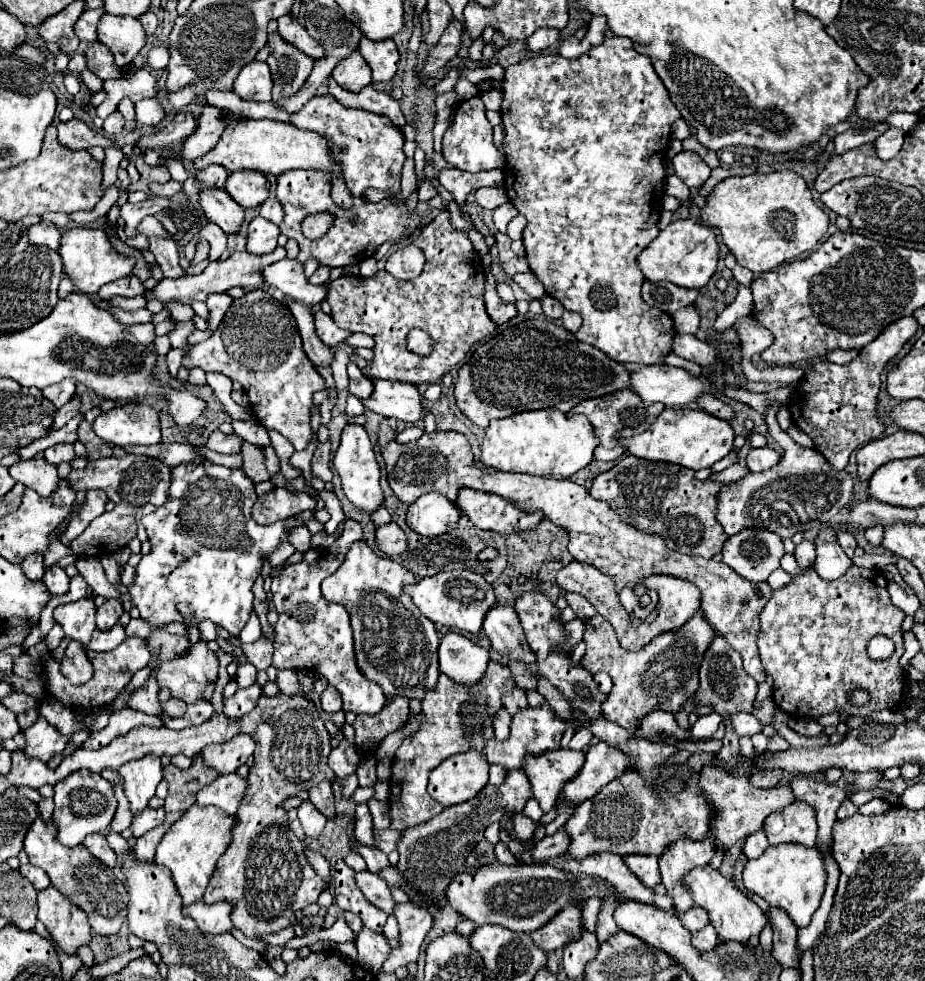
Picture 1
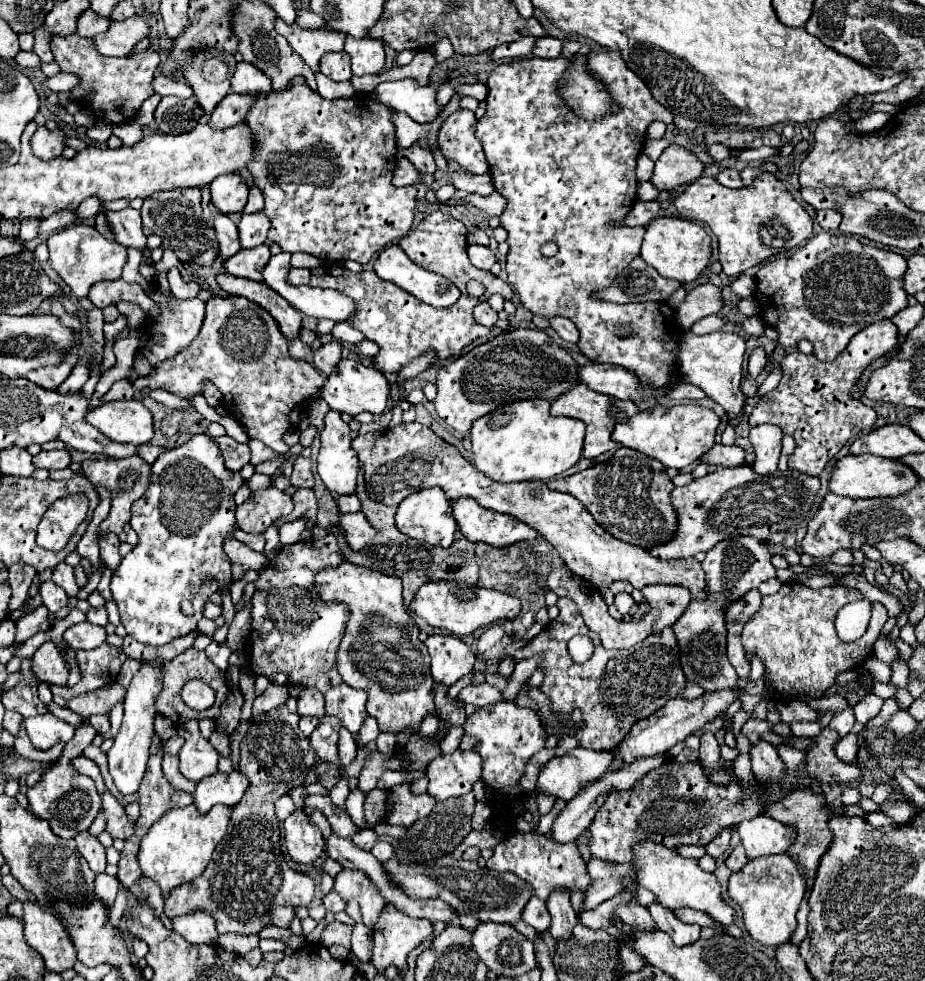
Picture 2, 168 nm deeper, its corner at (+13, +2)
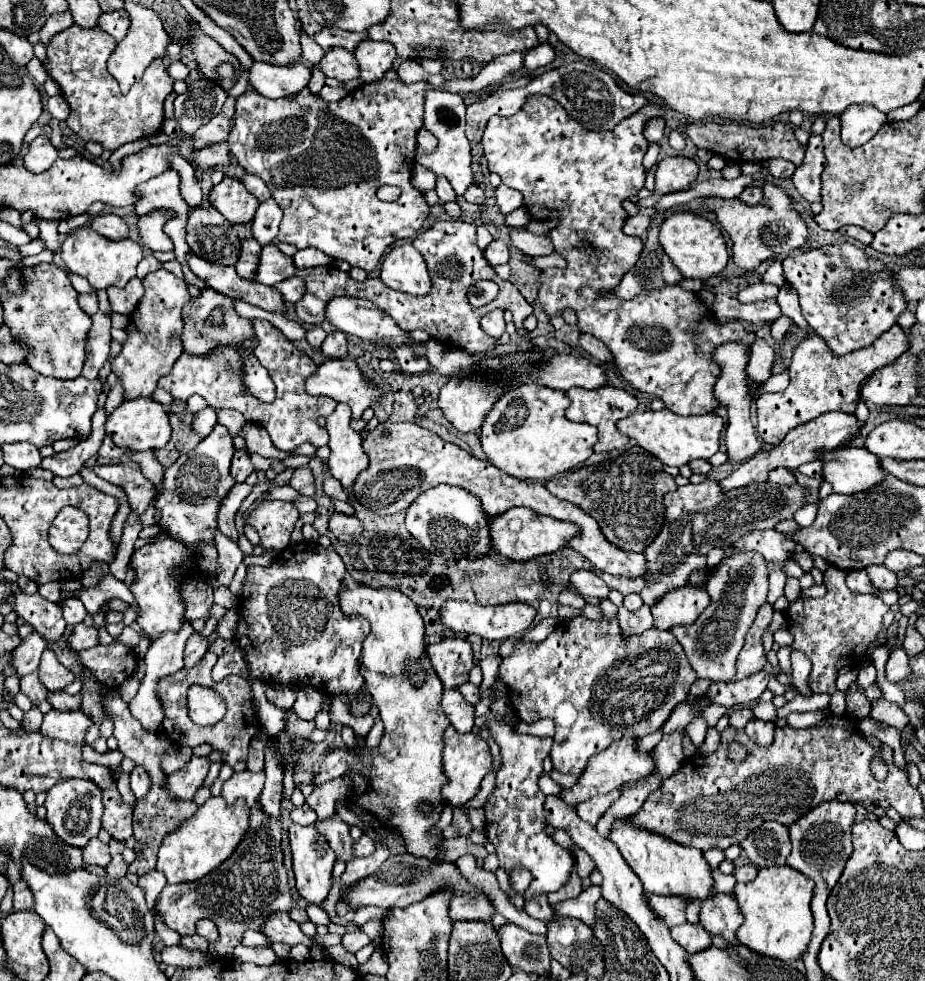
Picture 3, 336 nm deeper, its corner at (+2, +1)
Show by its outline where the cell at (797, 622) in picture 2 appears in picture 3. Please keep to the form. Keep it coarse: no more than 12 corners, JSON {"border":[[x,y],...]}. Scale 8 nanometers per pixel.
{"border":[[825,571],[825,597],[785,617],[791,649],[813,665],[813,693],[833,695],[839,669],[865,657],[889,607]]}

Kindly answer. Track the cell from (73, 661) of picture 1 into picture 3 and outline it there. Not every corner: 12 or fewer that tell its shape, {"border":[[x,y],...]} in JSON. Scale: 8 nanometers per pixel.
{"border":[[51,649],[41,655],[39,679],[49,691],[61,691],[75,675]]}

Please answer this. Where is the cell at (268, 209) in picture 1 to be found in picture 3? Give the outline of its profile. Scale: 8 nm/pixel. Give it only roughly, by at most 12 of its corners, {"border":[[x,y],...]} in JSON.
{"border":[[247,175],[243,183],[259,201],[267,201],[271,191],[267,191],[259,177]]}

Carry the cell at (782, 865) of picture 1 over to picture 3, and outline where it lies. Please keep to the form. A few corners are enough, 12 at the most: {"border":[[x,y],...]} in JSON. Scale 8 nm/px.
{"border":[[759,869],[733,893],[737,931],[761,955],[793,961],[813,931],[811,879]]}

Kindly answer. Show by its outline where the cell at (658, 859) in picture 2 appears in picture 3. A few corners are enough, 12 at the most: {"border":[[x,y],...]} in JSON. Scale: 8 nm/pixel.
{"border":[[615,821],[611,841],[647,893],[715,897],[699,849]]}

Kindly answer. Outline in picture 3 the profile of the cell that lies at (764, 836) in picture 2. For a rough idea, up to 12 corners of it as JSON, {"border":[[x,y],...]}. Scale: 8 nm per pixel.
{"border":[[767,821],[741,847],[757,867],[785,865],[789,831]]}

